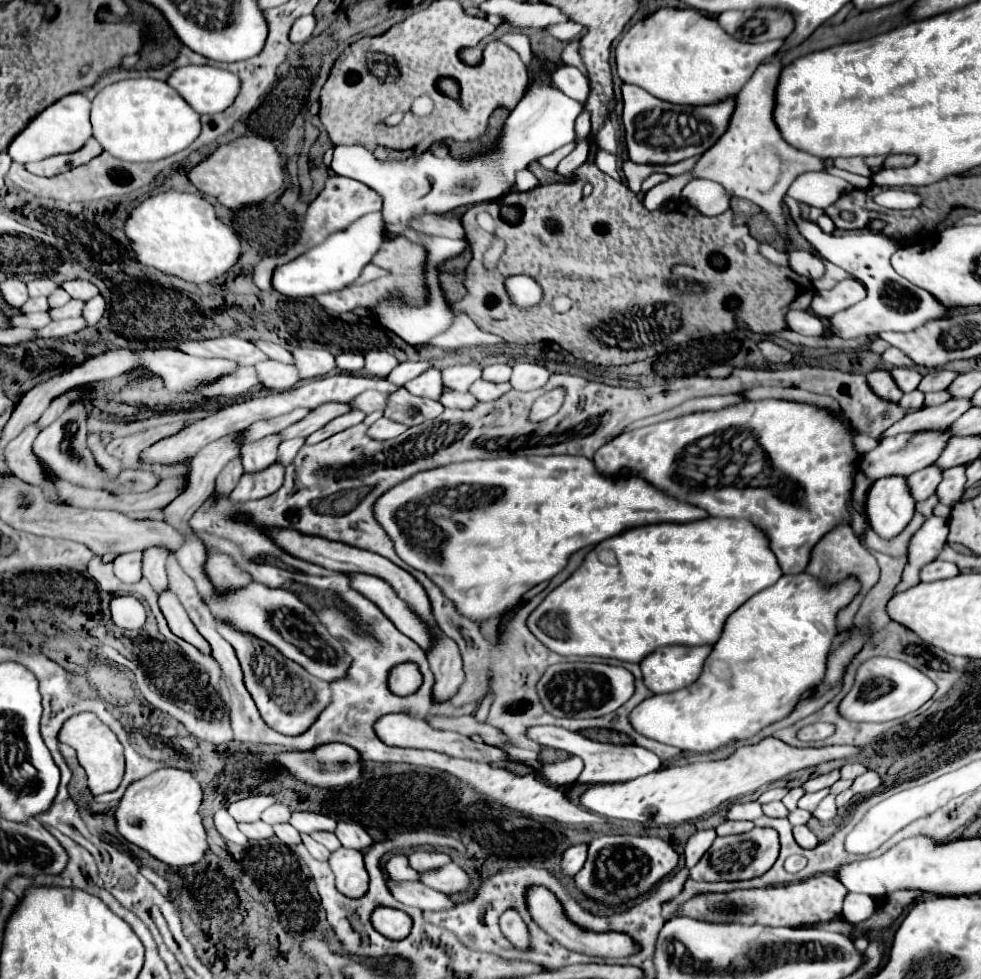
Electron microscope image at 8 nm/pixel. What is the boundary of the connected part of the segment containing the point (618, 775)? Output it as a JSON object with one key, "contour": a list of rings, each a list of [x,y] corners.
{"contour":[[[534,726],[526,730],[526,736],[542,746],[550,746],[550,748],[558,748],[558,750],[566,750],[568,754],[580,756],[584,760],[584,770],[582,770],[582,778],[580,784],[612,784],[612,782],[626,782],[638,776],[644,776],[648,772],[656,772],[662,768],[660,758],[636,744],[628,744],[628,746],[620,746],[620,744],[600,744],[600,742],[592,742],[588,738],[584,738],[578,732],[568,732],[564,728],[557,726]]]}

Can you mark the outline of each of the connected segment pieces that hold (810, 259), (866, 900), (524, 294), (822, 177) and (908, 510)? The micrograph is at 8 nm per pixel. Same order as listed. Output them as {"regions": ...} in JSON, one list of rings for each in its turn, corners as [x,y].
{"regions":[[[[788,250],[788,252],[790,252],[790,268],[796,270],[798,274],[808,276],[812,280],[816,280],[824,274],[824,266],[814,254],[802,252],[802,250]]],[[[848,894],[844,898],[844,912],[842,918],[848,922],[862,922],[866,920],[876,908],[876,900],[864,894]]],[[[512,274],[504,280],[506,294],[516,308],[532,308],[544,300],[542,286],[528,274]]],[[[806,172],[792,182],[788,194],[798,202],[826,210],[846,189],[850,192],[854,187],[839,177],[827,173]]],[[[884,476],[868,492],[866,514],[878,536],[892,538],[912,520],[914,504],[906,476]]]]}

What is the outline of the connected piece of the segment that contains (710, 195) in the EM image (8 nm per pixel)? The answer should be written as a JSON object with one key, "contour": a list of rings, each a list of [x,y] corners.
{"contour":[[[692,180],[681,192],[681,199],[701,214],[717,216],[730,208],[728,192],[712,180]]]}

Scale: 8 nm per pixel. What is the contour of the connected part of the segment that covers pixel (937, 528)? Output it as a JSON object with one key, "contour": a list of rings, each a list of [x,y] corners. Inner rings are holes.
{"contour":[[[930,516],[910,538],[908,542],[908,564],[902,572],[902,580],[900,584],[894,588],[892,596],[906,592],[908,588],[916,586],[920,582],[920,570],[934,562],[940,554],[940,550],[946,544],[946,536],[948,536],[948,522],[946,518],[940,516]]]}

